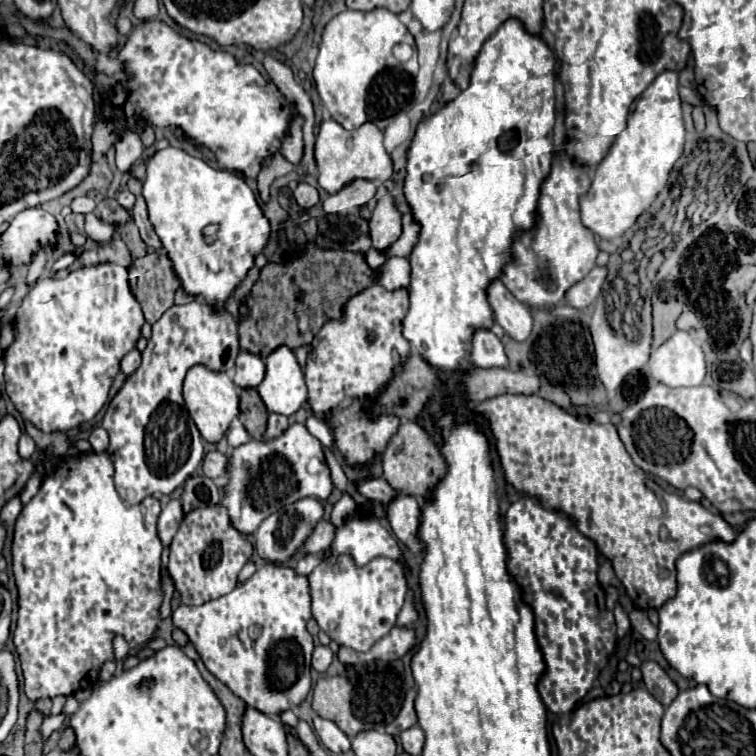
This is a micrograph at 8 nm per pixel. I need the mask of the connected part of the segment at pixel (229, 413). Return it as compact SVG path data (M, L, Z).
M197 364L187 372L183 384L183 398L193 422L197 424L203 440L207 442L219 442L231 420L239 414L239 398L231 378L225 372L213 372L203 364Z

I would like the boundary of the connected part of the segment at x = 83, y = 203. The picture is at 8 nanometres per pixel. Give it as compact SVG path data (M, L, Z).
M81 196L81 198L75 198L71 202L71 210L73 212L79 212L79 214L87 214L87 212L93 212L95 210L95 200L91 200L89 196Z

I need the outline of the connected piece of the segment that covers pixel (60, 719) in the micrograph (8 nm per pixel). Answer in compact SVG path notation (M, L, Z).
M59 714L59 716L47 716L47 718L43 720L43 724L41 724L41 736L43 736L43 740L47 742L49 736L51 736L55 730L63 728L63 724L65 724L65 714Z

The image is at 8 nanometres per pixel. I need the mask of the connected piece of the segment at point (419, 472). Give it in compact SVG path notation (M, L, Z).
M401 422L397 434L389 440L385 448L385 478L387 482L401 492L423 496L435 480L443 476L443 456L439 456L439 446L427 436L427 432L417 422Z

